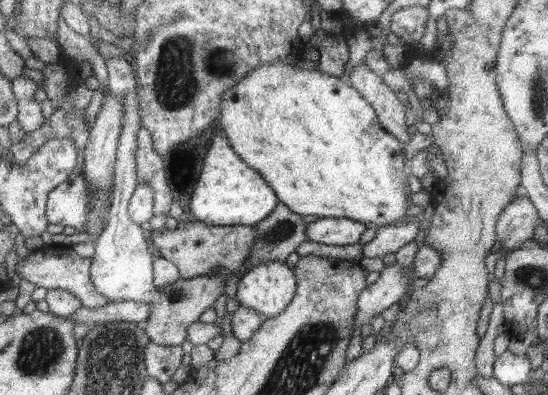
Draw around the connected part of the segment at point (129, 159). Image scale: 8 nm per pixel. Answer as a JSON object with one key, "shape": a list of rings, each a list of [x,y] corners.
{"shape":[[[128,57],[105,60],[108,70],[108,89],[110,94],[120,96],[124,119],[122,132],[117,145],[112,199],[109,205],[107,224],[95,241],[95,253],[89,269],[94,289],[112,302],[143,301],[151,303],[156,295],[154,282],[154,255],[148,251],[148,239],[139,223],[131,218],[128,206],[135,189],[139,186],[138,160],[136,159],[137,133],[142,128],[138,115],[136,79]]]}

